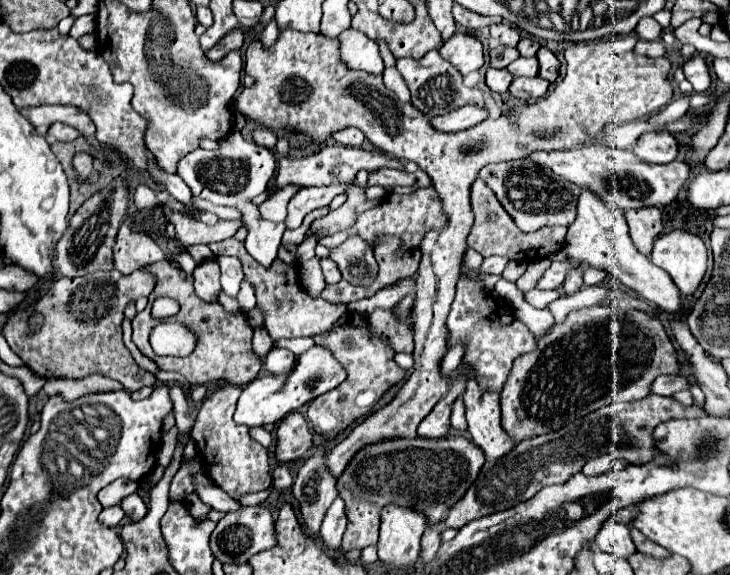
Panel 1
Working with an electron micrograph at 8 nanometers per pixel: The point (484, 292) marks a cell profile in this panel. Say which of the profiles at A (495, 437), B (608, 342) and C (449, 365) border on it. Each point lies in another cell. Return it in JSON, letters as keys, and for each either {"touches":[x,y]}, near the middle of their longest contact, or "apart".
{"A":{"touches":[480,386]},"B":{"touches":[513,362]},"C":{"touches":[464,351]}}

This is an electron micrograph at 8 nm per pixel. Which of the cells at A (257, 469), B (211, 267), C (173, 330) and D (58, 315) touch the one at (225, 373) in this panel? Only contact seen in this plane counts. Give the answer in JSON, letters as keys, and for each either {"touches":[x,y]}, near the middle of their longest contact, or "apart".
{"A":{"touches":[233,383]},"B":{"touches":[197,294]},"C":{"touches":[172,355]},"D":{"touches":[154,278]}}

